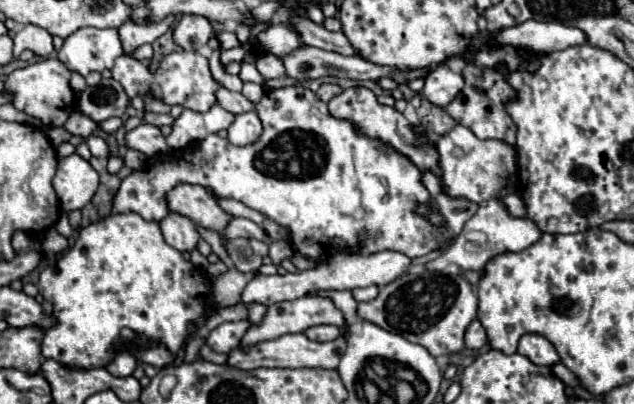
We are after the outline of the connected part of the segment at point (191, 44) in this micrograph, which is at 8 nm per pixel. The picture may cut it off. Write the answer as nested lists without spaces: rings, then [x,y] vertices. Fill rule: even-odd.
[[[182,16],[172,30],[174,42],[184,50],[198,50],[206,46],[210,36],[212,28],[204,16]]]

